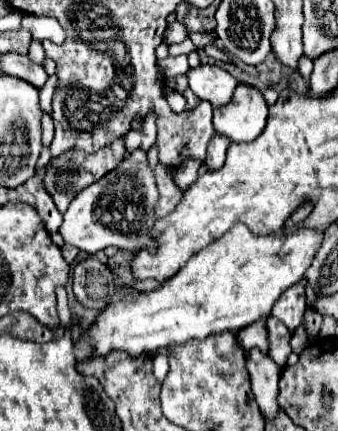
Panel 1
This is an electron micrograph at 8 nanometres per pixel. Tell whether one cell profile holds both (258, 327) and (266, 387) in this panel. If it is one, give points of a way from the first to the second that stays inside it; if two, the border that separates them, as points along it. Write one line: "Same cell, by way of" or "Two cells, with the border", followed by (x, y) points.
Two cells, with the border (245, 356), (253, 348), (256, 347), (259, 350), (268, 353)

